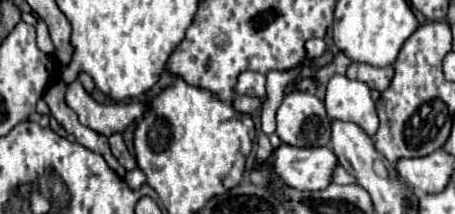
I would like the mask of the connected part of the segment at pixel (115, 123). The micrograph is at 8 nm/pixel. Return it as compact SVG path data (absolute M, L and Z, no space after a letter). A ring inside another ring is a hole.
M80 81L68 85L64 101L68 107L76 111L82 125L90 127L92 131L104 137L122 133L134 119L142 117L142 113L146 113L148 109L146 103L142 101L134 101L126 105L100 105L84 91Z

